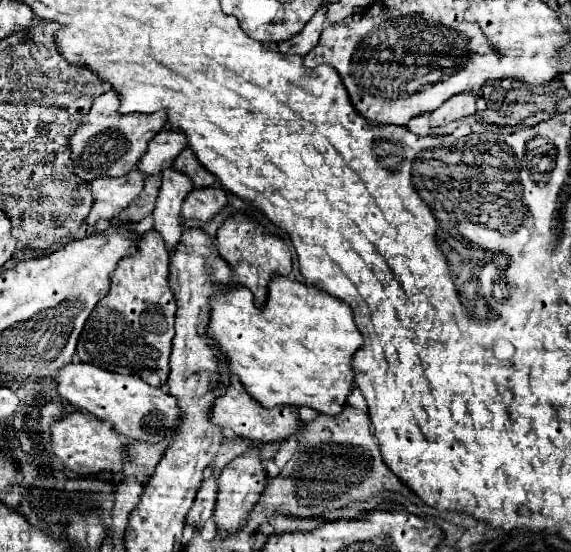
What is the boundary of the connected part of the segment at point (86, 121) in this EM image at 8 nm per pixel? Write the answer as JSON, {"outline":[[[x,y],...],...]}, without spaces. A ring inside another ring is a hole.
{"outline":[[[108,91],[94,99],[88,115],[82,119],[74,135],[68,139],[68,149],[72,153],[74,171],[82,181],[92,181],[96,177],[122,177],[124,173],[130,173],[140,157],[144,155],[144,149],[148,147],[150,139],[166,125],[166,113],[158,111],[152,115],[144,113],[130,113],[120,115],[118,109],[118,97],[116,93]]]}

